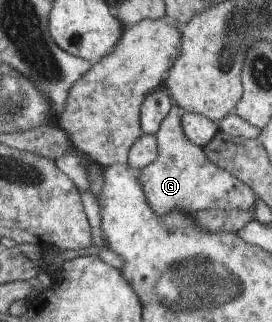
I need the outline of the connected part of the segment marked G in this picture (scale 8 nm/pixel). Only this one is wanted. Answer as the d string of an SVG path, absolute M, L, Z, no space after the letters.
M172 104L167 115L154 133L157 138L157 159L147 164L139 173L141 187L155 214L164 216L176 210L193 215L201 210L239 210L253 212L256 193L228 171L211 163L203 150L185 137L181 117L185 111Z

